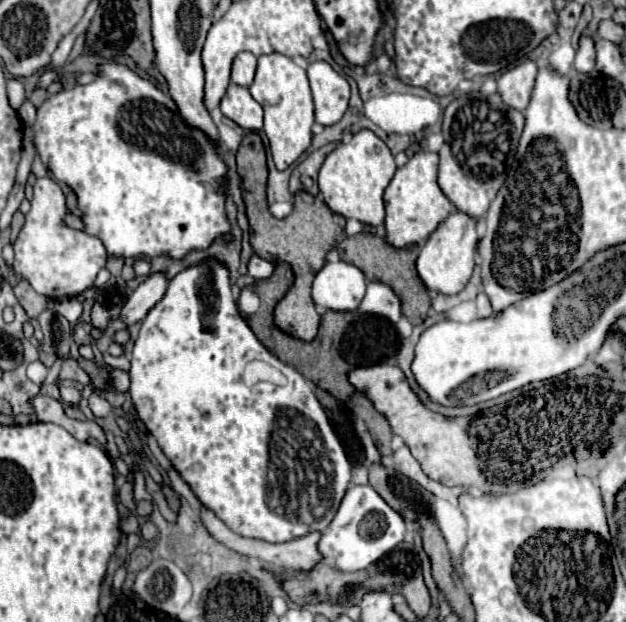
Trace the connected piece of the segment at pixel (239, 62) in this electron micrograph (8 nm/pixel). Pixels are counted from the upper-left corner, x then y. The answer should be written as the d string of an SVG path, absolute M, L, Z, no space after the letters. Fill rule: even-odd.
M248 51L238 53L232 63L232 81L236 85L248 87L254 81L254 73L256 73L256 57Z

